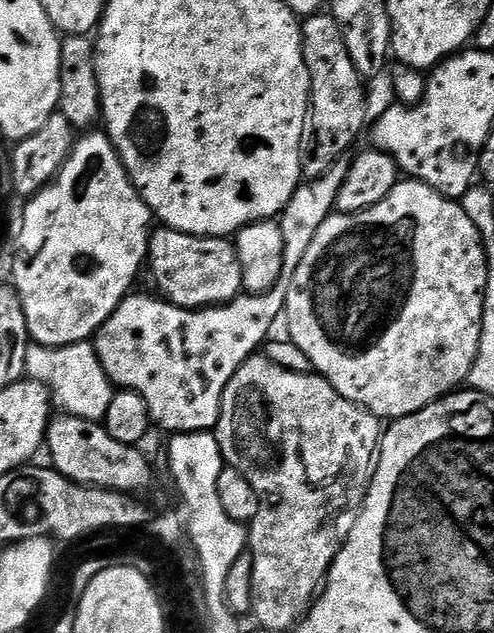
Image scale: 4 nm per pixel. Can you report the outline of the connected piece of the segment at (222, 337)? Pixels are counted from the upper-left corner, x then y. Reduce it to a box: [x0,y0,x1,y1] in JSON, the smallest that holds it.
[93,159,348,434]

